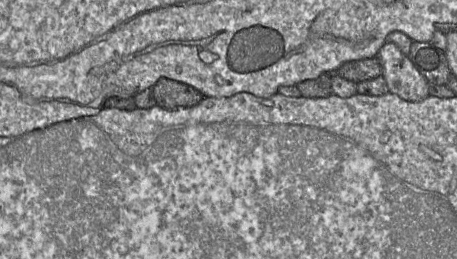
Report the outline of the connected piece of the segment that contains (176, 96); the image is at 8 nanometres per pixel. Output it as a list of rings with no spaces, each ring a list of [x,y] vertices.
[[[164,77],[152,87],[155,96],[155,107],[183,108],[194,107],[203,100],[203,94],[195,91],[191,85],[169,77]]]

